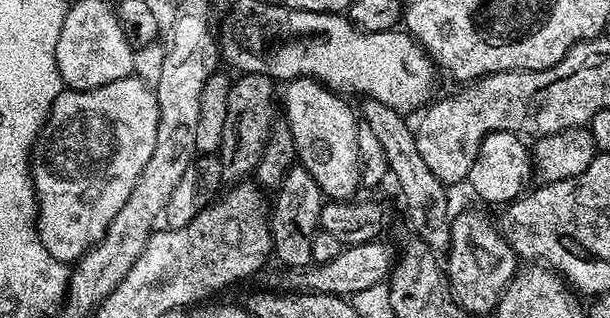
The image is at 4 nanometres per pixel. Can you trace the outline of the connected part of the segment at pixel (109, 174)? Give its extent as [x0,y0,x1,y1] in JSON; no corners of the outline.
[30,77,159,265]

